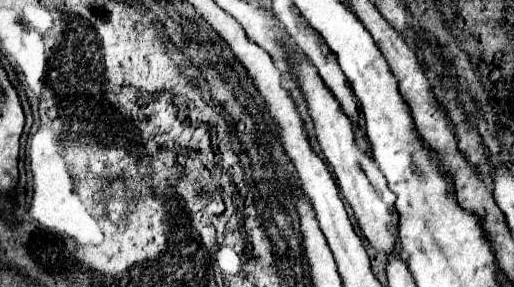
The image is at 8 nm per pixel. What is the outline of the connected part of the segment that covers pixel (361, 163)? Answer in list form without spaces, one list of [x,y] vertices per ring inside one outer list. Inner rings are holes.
[[[287,47],[285,55],[289,57],[289,69],[293,73],[293,79],[307,103],[307,111],[313,119],[315,125],[315,135],[317,141],[321,145],[321,151],[327,159],[327,163],[333,167],[337,185],[341,195],[347,199],[347,203],[351,205],[357,225],[361,229],[361,233],[365,235],[365,239],[369,241],[369,245],[379,251],[389,255],[397,253],[397,209],[395,209],[395,193],[389,191],[387,187],[387,179],[385,175],[379,171],[379,167],[375,165],[373,159],[369,159],[357,145],[355,145],[355,133],[353,133],[353,123],[351,119],[343,113],[339,101],[333,97],[333,93],[329,91],[329,87],[323,83],[323,79],[319,77],[319,73],[315,71],[315,67],[307,61],[307,57],[295,49],[295,47]]]

